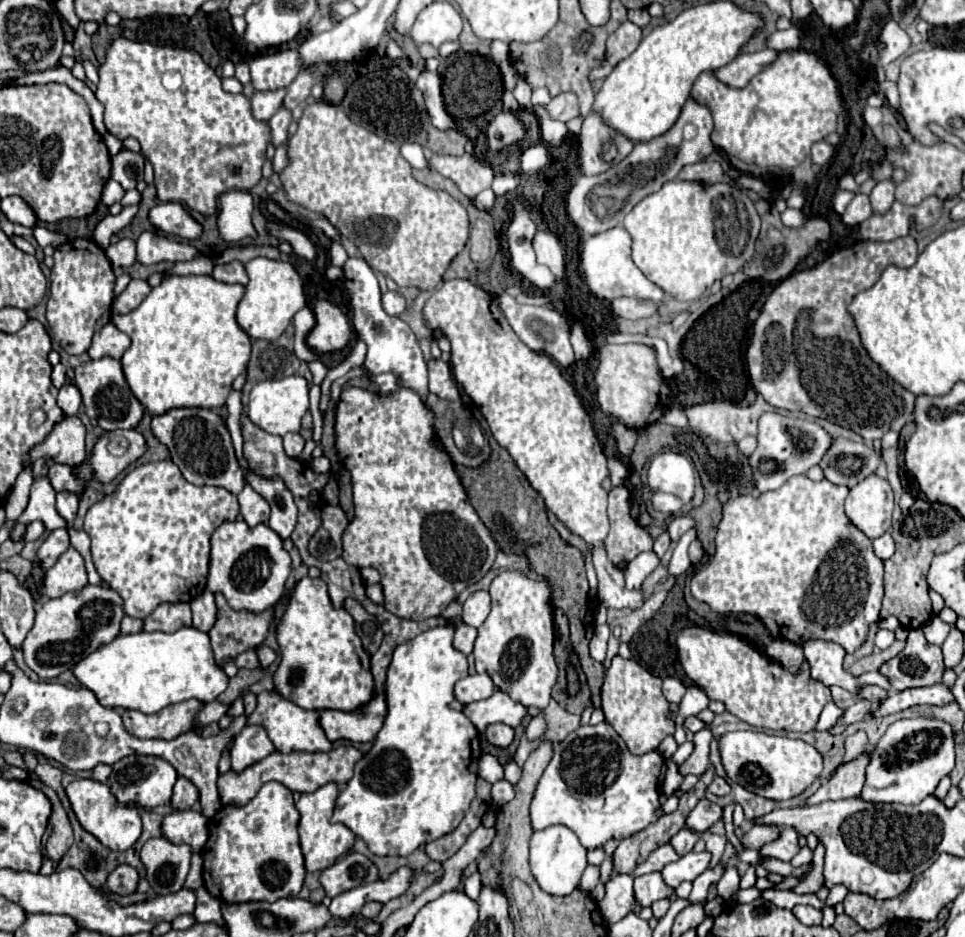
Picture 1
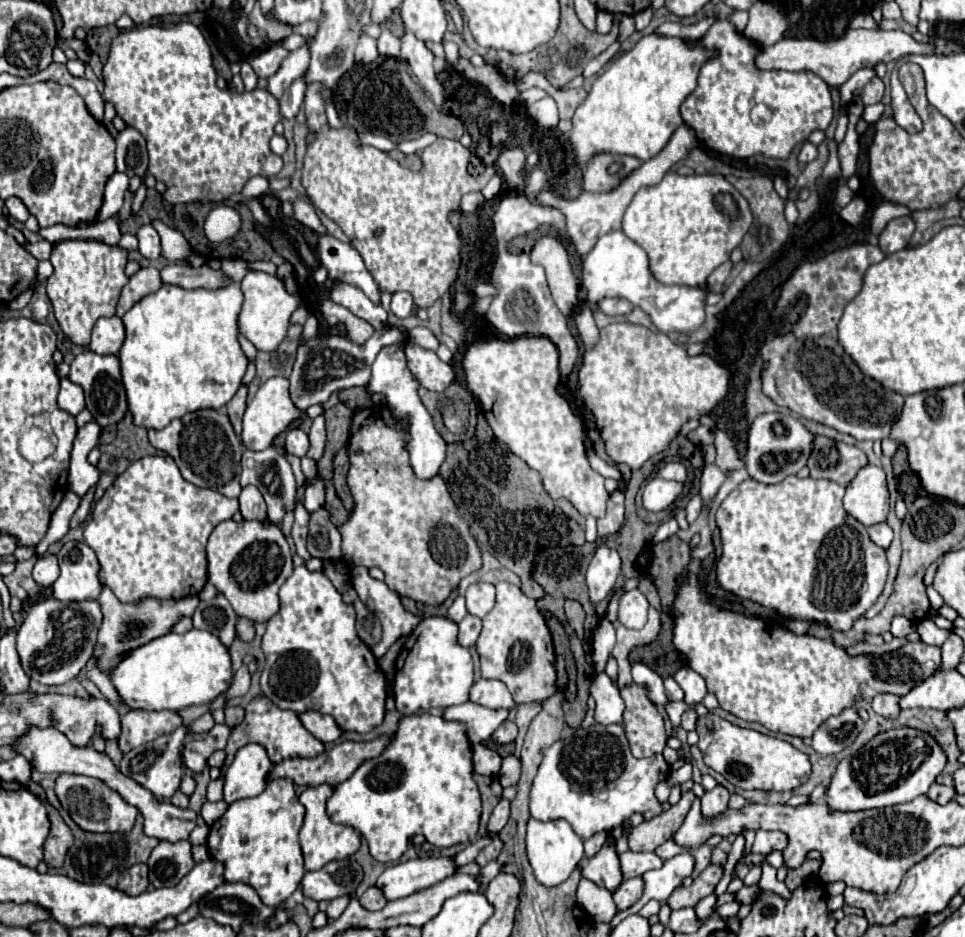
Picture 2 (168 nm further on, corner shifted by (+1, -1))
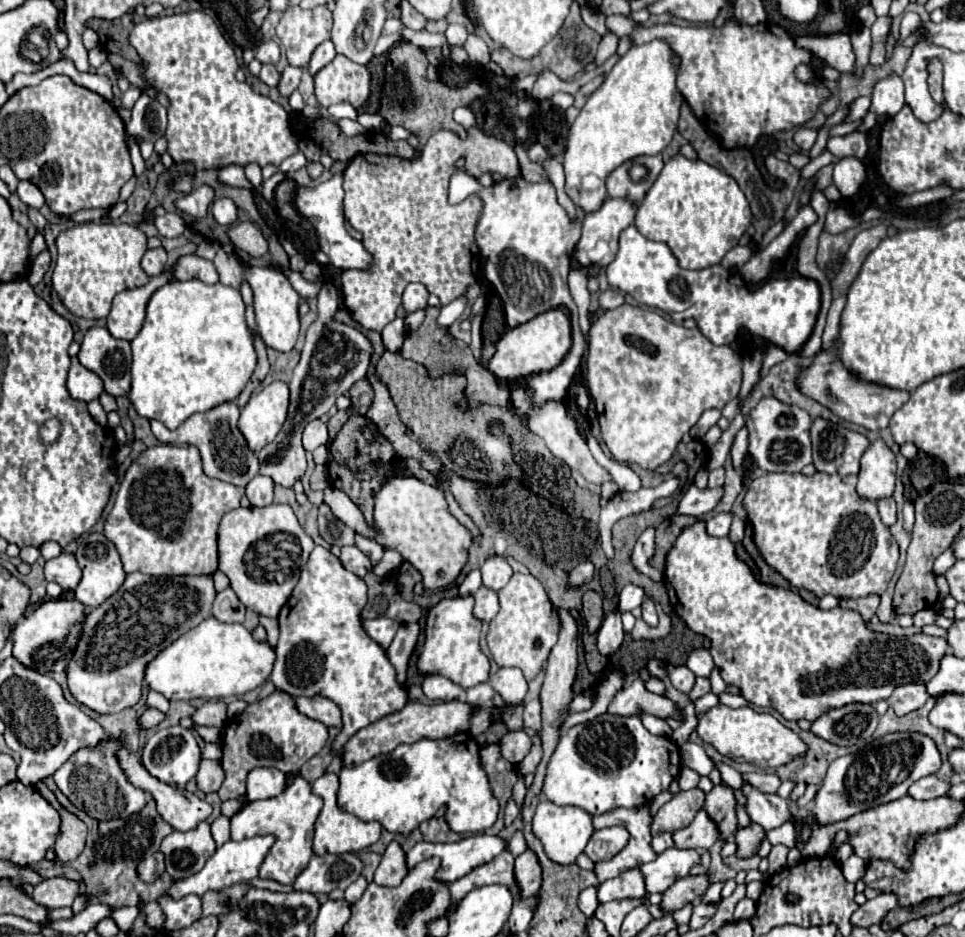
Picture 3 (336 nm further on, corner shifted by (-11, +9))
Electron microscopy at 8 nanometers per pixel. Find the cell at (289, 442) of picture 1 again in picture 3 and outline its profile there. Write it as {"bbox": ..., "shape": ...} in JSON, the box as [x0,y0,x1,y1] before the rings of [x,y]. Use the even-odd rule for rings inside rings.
{"bbox":[303,420,329,452],"shape":[[[313,420],[309,422],[309,426],[303,432],[303,448],[307,452],[313,452],[317,446],[327,444],[329,436],[327,436],[327,424],[323,420]]]}

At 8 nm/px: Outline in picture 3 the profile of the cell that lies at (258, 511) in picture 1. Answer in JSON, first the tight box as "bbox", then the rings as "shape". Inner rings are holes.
{"bbox":[245,474,273,506],"shape":[[[259,474],[247,484],[245,494],[251,506],[269,506],[273,504],[273,480],[269,476]]]}

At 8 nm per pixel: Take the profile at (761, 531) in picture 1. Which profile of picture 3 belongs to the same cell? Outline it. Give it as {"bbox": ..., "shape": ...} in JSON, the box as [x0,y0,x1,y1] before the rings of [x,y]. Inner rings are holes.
{"bbox":[745,472,899,598],"shape":[[[815,472],[813,476],[803,476],[803,474],[765,474],[757,480],[751,482],[747,494],[745,494],[745,510],[747,510],[747,518],[753,526],[753,540],[761,552],[761,556],[765,558],[765,562],[769,566],[773,566],[781,576],[785,576],[791,586],[795,588],[805,588],[809,592],[813,592],[815,596],[823,598],[825,594],[833,594],[837,598],[861,598],[861,596],[869,596],[869,594],[883,594],[893,572],[895,572],[895,566],[897,566],[897,558],[899,558],[899,546],[897,542],[893,540],[889,528],[881,522],[879,514],[877,514],[877,504],[875,502],[869,502],[867,498],[861,498],[857,492],[855,492],[855,484],[857,484],[857,476],[839,476],[839,474],[821,474],[821,472]]]}

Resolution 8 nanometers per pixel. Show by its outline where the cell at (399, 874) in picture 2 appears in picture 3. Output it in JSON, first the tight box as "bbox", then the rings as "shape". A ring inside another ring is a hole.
{"bbox":[407,834,507,882],"shape":[[[491,834],[469,836],[453,844],[417,842],[407,852],[407,866],[413,868],[415,864],[431,856],[439,856],[441,868],[437,872],[437,878],[443,882],[455,882],[457,878],[463,878],[465,874],[469,874],[469,870],[491,862],[505,848],[507,848],[507,842],[501,836],[491,836]]]}

